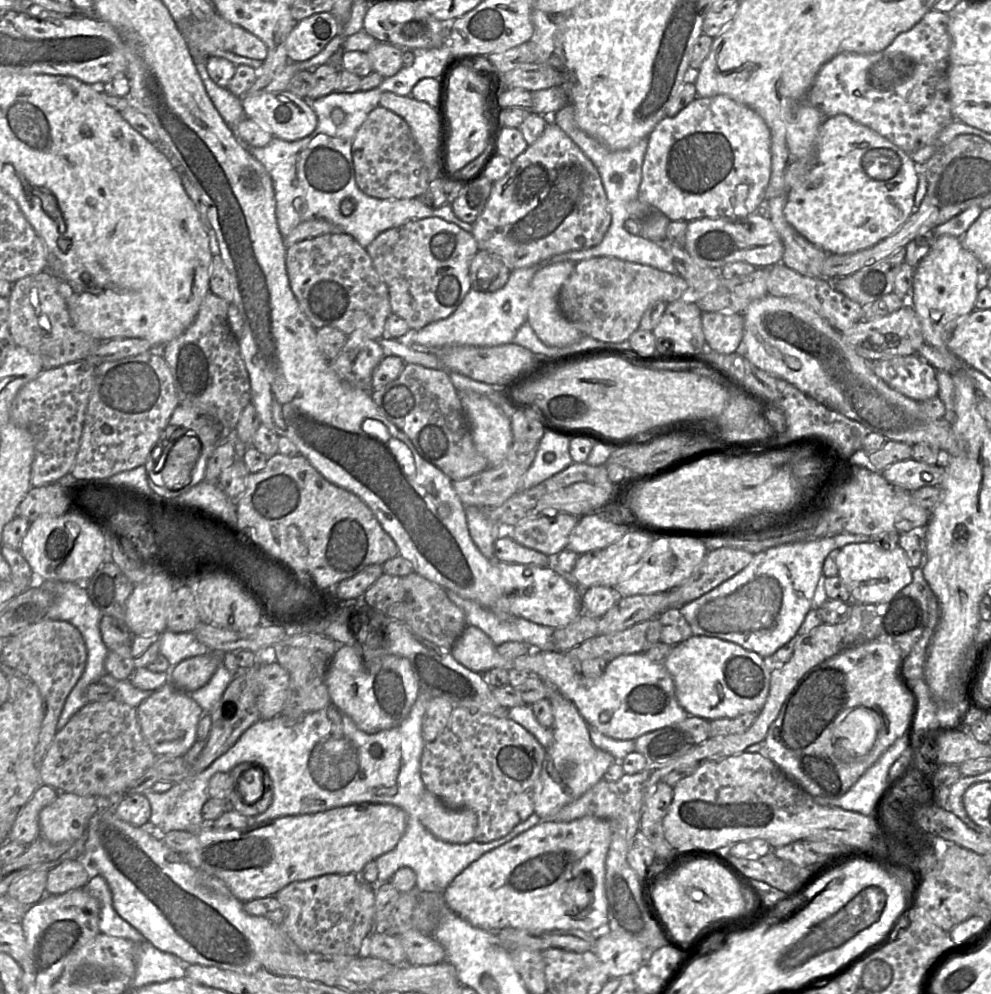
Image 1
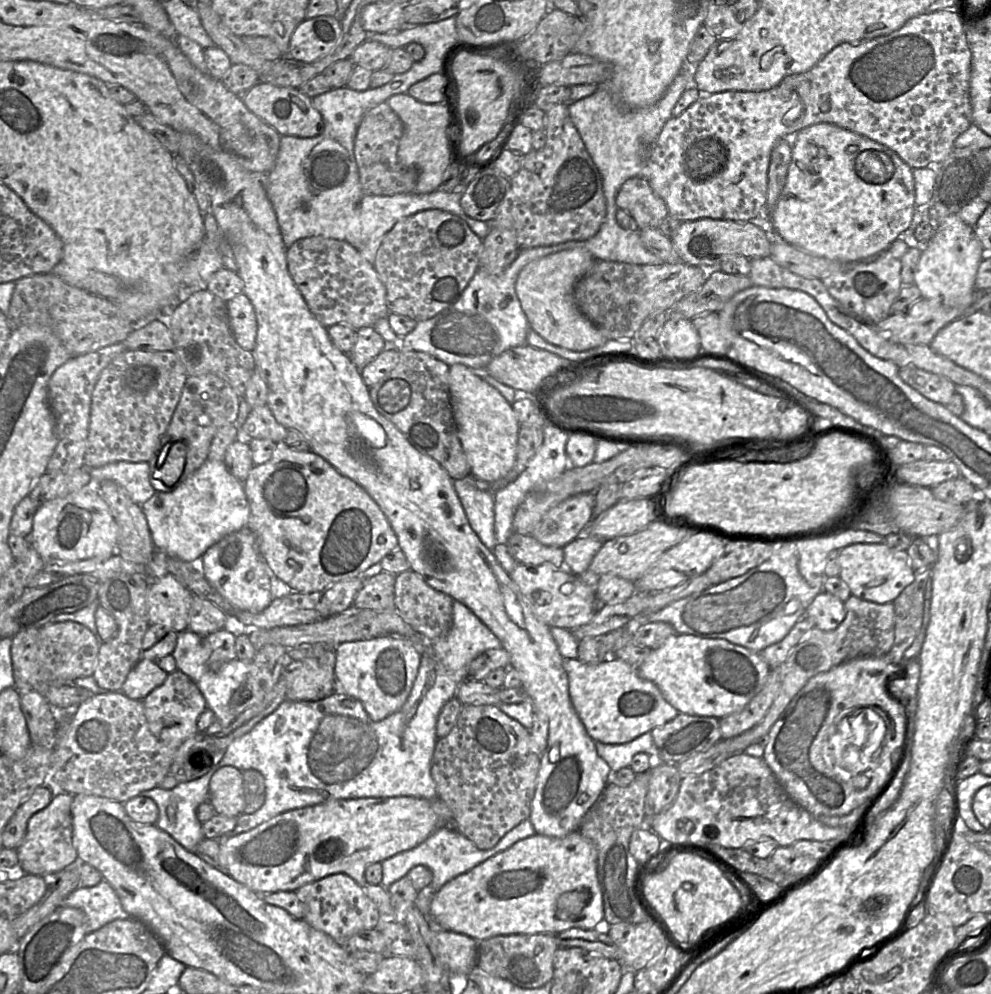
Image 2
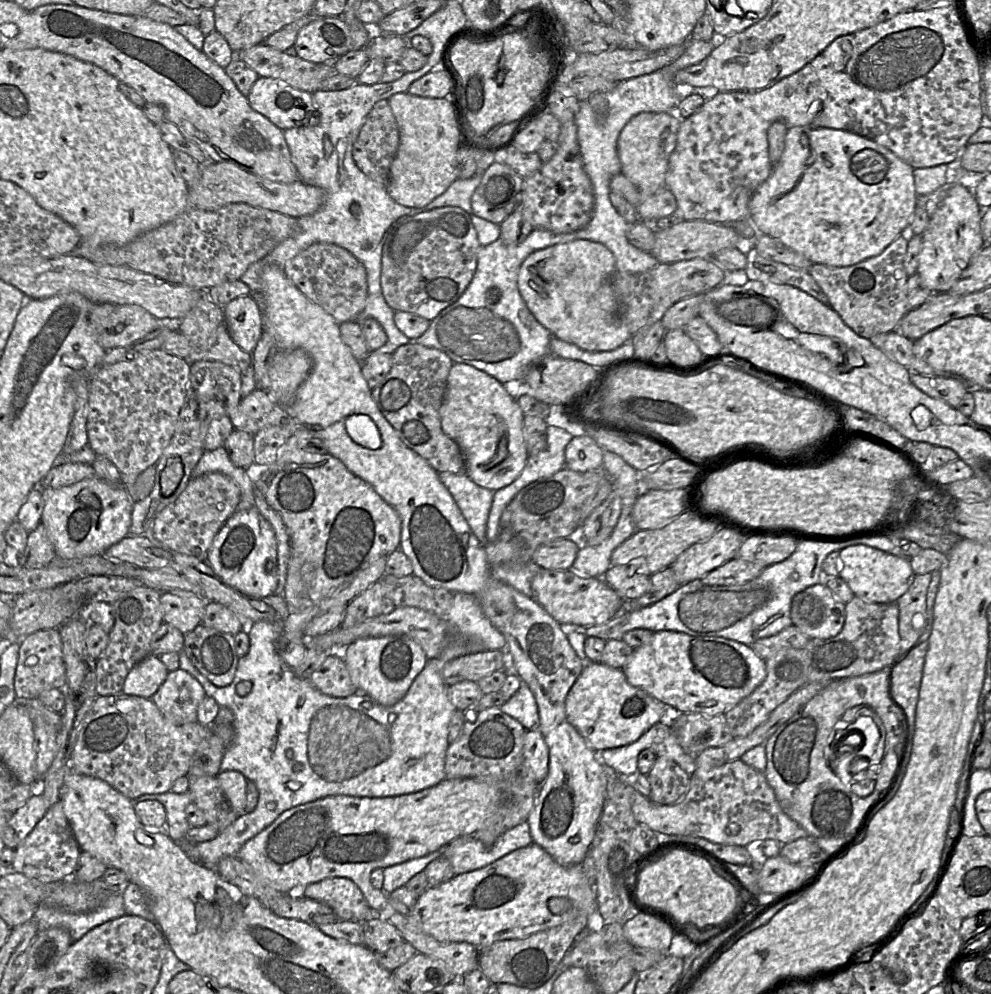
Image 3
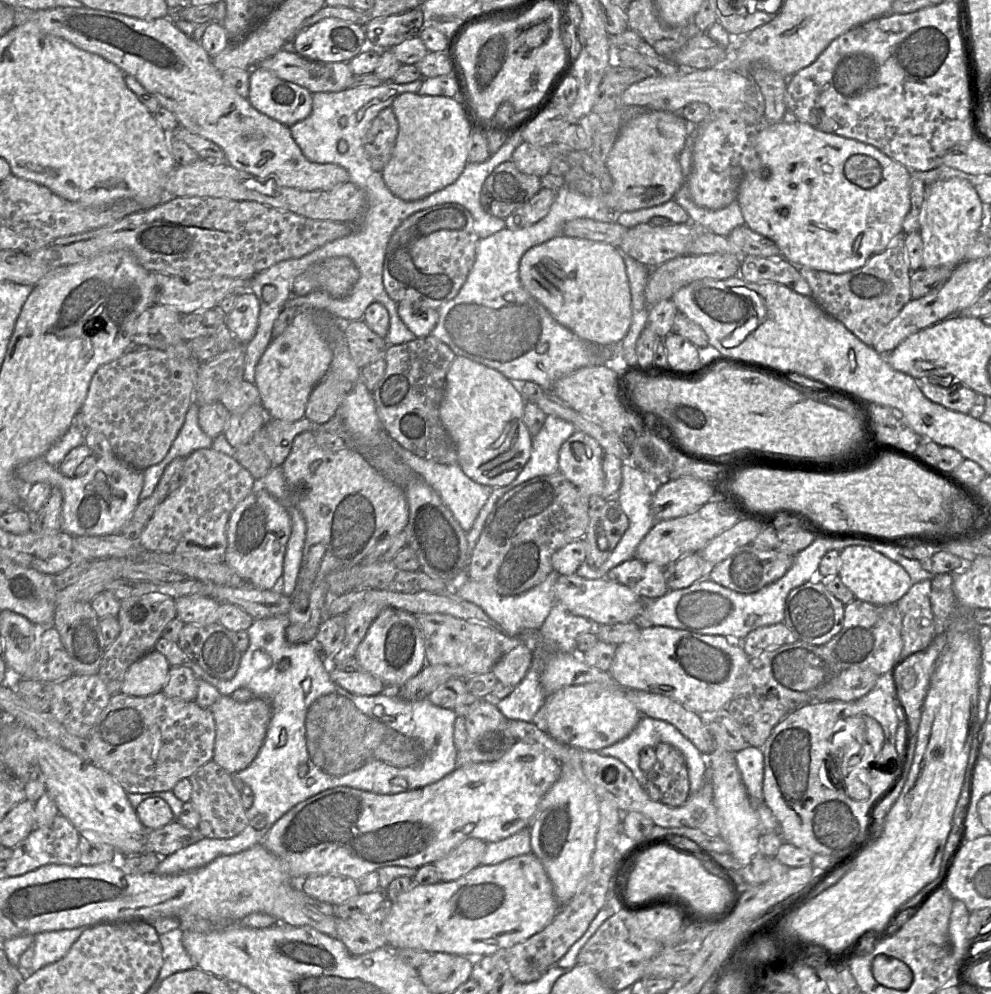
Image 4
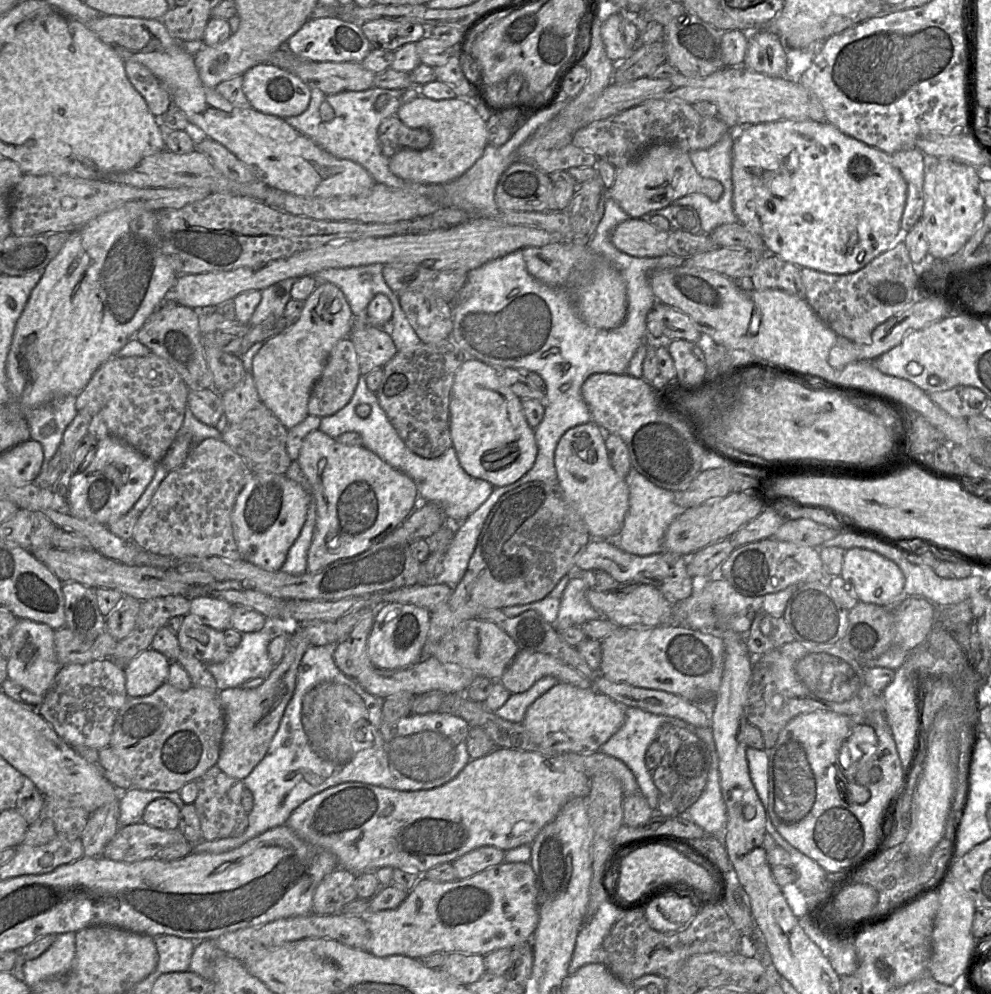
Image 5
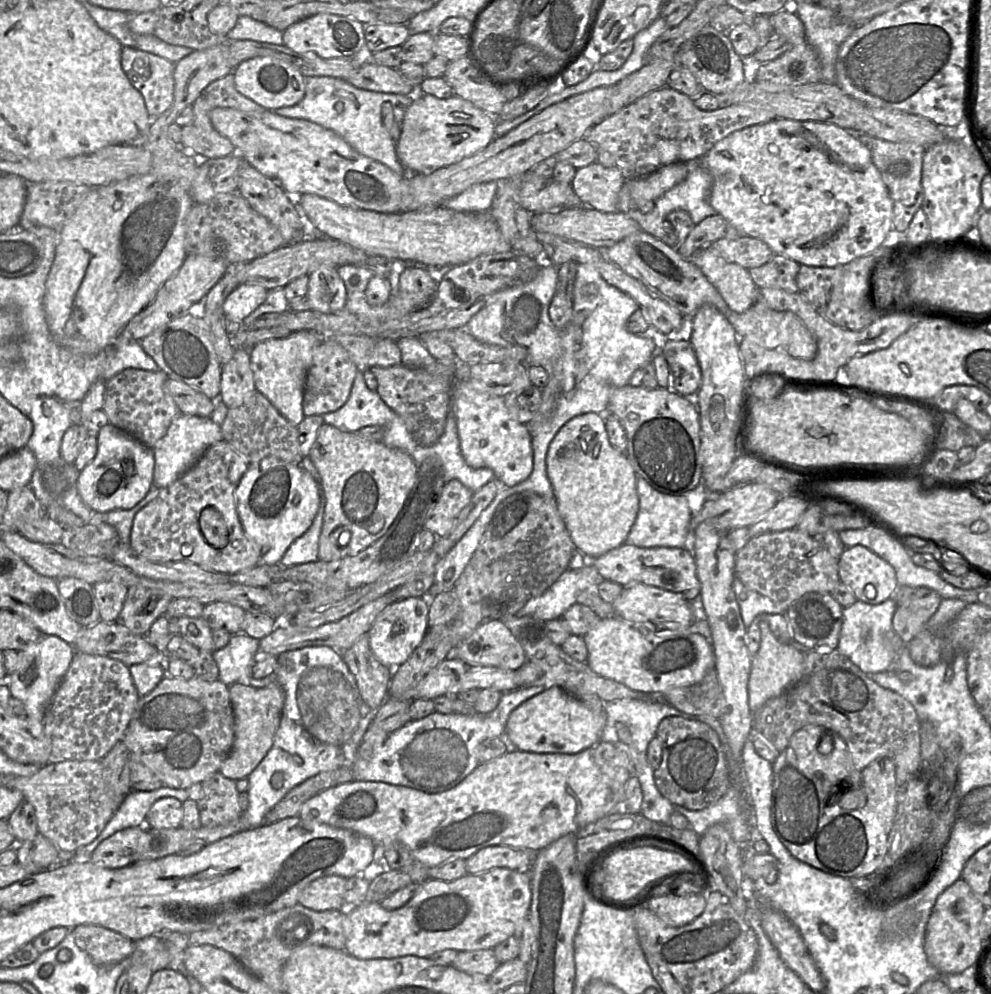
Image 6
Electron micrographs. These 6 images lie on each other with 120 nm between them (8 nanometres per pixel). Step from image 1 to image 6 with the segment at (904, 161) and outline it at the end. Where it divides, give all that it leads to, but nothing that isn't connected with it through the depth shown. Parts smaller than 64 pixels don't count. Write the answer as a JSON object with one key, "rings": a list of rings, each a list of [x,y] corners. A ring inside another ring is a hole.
{"rings":[[[775,119],[731,133],[717,142],[699,161],[707,167],[713,176],[709,202],[716,213],[735,227],[741,235],[763,241],[775,255],[790,258],[799,265],[831,268],[850,263],[880,248],[888,233],[893,229],[893,201],[879,170],[872,161],[870,150],[859,139],[849,134],[846,129],[837,125],[814,121]]]}

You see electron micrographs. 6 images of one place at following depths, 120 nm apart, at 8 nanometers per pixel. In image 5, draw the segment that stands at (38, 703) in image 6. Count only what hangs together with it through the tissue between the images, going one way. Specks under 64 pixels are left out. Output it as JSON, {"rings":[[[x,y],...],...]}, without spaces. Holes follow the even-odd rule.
{"rings":[[[18,619],[10,635],[12,650],[7,659],[7,679],[10,679],[30,692],[44,696],[61,668],[54,647],[55,631],[41,623]]]}

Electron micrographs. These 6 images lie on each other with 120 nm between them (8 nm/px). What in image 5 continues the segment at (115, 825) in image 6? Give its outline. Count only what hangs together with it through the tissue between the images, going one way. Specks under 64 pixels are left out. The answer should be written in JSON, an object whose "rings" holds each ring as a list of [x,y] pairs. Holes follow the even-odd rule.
{"rings":[[[138,788],[120,791],[120,826],[142,822],[142,816],[146,806],[158,798],[167,798],[180,809],[185,805],[179,792],[160,792],[154,790],[141,790]]]}

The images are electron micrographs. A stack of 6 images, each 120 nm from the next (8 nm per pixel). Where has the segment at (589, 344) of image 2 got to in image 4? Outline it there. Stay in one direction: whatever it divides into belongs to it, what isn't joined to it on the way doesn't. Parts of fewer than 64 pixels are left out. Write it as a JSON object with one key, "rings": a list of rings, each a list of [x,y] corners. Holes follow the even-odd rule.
{"rings":[[[560,234],[524,253],[519,276],[529,294],[580,339],[615,347],[628,333],[632,323],[630,286],[625,262],[613,245]]]}

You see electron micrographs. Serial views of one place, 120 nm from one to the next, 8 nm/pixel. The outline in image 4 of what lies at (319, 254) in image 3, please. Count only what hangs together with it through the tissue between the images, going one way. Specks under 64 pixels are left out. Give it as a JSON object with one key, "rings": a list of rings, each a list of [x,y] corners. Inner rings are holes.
{"rings":[[[329,258],[311,265],[294,279],[292,296],[305,296],[321,290],[334,298],[345,298],[358,279],[359,271],[350,258]]]}

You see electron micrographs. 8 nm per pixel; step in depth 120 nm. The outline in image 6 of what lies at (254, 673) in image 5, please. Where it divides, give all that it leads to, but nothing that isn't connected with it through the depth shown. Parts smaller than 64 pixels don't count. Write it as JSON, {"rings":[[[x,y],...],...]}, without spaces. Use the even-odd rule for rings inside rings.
{"rings":[[[245,633],[232,635],[228,645],[212,654],[218,665],[218,680],[230,686],[252,678],[255,655],[259,651],[258,639]]]}

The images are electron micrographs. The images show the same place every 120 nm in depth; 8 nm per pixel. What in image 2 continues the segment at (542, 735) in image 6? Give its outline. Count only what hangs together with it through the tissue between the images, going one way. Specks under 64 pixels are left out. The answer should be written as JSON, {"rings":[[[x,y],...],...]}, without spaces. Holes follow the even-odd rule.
{"rings":[[[610,656],[600,664],[564,659],[563,665],[572,706],[594,742],[627,743],[679,714],[653,682],[640,678],[635,667],[618,658]]]}

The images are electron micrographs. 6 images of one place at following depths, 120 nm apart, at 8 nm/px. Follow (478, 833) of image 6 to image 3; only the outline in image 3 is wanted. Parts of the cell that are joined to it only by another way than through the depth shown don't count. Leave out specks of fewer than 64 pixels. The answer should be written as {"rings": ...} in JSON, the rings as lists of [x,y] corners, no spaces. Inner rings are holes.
{"rings":[[[538,728],[530,729],[525,732],[524,736],[524,744],[523,744],[523,762],[518,772],[513,775],[511,778],[505,781],[483,781],[479,779],[473,778],[457,778],[457,779],[444,779],[440,783],[435,786],[423,789],[418,792],[404,794],[399,796],[392,797],[358,797],[358,796],[347,796],[347,795],[333,795],[327,796],[324,798],[320,798],[314,800],[312,802],[308,802],[305,804],[301,804],[290,808],[283,812],[273,823],[271,823],[268,827],[266,827],[259,834],[248,840],[238,852],[237,857],[246,863],[259,877],[261,877],[268,885],[270,885],[275,890],[286,893],[286,894],[295,894],[300,892],[305,886],[322,881],[327,878],[334,877],[346,877],[351,879],[362,891],[367,903],[373,909],[373,911],[379,915],[382,919],[390,922],[394,925],[397,930],[401,933],[403,939],[410,943],[416,950],[417,953],[421,953],[424,955],[428,955],[439,960],[442,960],[446,966],[455,974],[457,978],[463,978],[469,972],[479,968],[478,966],[478,948],[474,945],[467,942],[440,942],[433,938],[432,936],[424,933],[418,927],[411,924],[408,920],[408,916],[403,915],[397,912],[389,902],[389,895],[386,894],[383,889],[377,889],[373,887],[370,881],[370,875],[373,870],[377,868],[386,868],[395,864],[403,863],[405,861],[419,858],[425,856],[431,852],[440,850],[445,845],[447,845],[452,840],[462,837],[462,836],[472,836],[474,832],[478,829],[482,828],[483,823],[491,817],[498,808],[505,802],[510,796],[515,795],[532,795],[536,798],[538,790],[542,783],[545,781],[548,775],[548,764],[549,764],[549,750],[548,746],[544,740],[543,735],[539,731]]]}

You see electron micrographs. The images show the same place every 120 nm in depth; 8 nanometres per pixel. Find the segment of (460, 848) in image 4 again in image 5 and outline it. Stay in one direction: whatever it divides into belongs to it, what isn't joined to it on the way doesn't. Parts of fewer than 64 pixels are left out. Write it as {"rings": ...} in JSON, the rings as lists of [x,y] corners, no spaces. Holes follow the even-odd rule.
{"rings":[[[493,846],[478,847],[452,862],[456,880],[469,878],[504,862],[505,851]]]}

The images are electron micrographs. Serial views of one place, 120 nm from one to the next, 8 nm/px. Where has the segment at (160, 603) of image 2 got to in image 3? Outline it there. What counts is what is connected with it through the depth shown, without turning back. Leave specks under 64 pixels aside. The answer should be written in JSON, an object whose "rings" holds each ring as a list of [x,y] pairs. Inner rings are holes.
{"rings":[[[162,592],[160,603],[163,621],[185,635],[201,624],[207,601],[192,592]]]}

